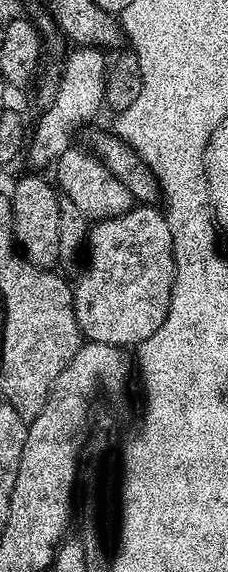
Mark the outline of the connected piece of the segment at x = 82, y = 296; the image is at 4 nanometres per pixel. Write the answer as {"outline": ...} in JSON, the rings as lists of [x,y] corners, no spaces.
{"outline":[[[148,204],[131,206],[124,214],[110,216],[107,220],[94,220],[88,228],[88,252],[90,248],[90,261],[86,269],[78,276],[78,281],[73,281],[72,291],[74,293],[74,313],[78,329],[83,337],[90,342],[104,342],[105,344],[116,344],[119,346],[137,346],[159,328],[168,314],[170,305],[170,287],[174,281],[174,251],[172,250],[172,237],[170,237],[170,223],[166,221],[165,215],[157,207]]]}

